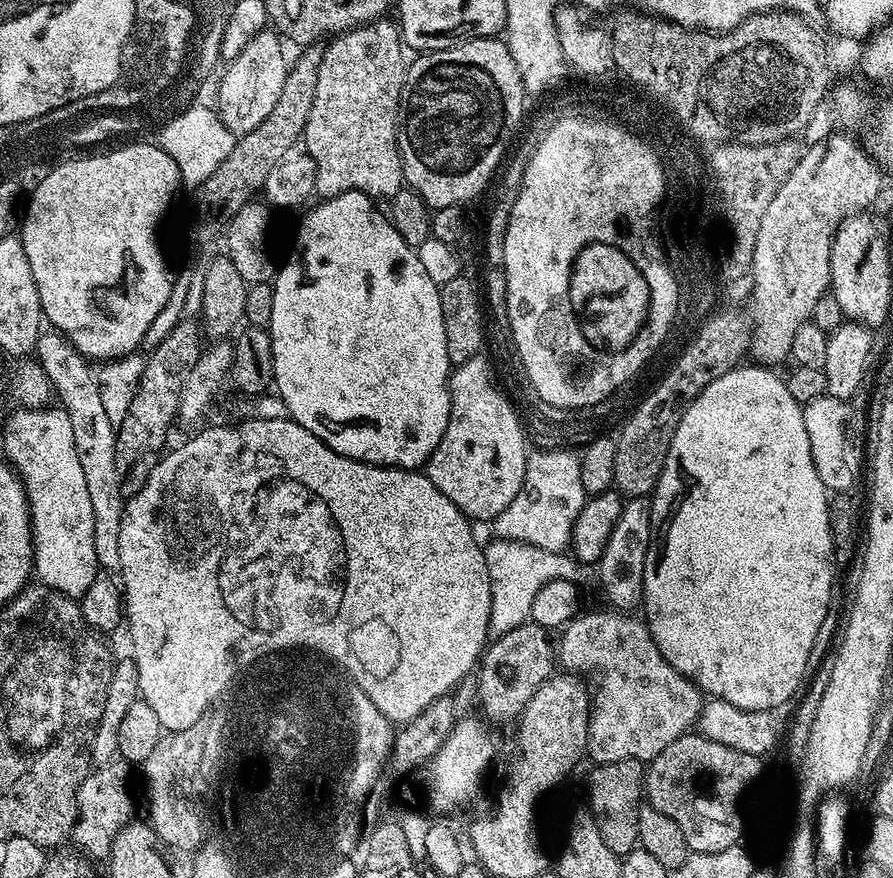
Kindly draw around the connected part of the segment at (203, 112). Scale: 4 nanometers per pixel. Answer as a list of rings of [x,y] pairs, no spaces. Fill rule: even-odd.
[[[189,106],[184,112],[178,113],[173,121],[161,129],[159,151],[170,154],[172,162],[178,166],[180,179],[185,185],[203,186],[214,172],[230,158],[230,150],[234,150],[238,136],[220,121],[219,111],[208,108]]]

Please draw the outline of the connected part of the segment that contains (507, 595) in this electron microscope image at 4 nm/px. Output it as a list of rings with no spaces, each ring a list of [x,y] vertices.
[[[493,539],[494,542],[486,544],[484,557],[486,558],[487,574],[490,578],[491,586],[491,612],[488,623],[488,634],[493,639],[504,636],[511,632],[516,626],[529,621],[533,608],[534,597],[542,586],[548,581],[566,580],[576,583],[585,583],[585,579],[590,572],[589,567],[581,563],[576,557],[566,552],[554,552],[542,549],[542,547],[530,546],[529,543],[522,543],[520,540]]]

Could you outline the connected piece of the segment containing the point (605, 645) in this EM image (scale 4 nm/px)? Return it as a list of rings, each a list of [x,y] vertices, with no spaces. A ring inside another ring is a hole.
[[[587,610],[581,611],[578,615],[575,616],[573,620],[569,620],[567,624],[564,625],[562,631],[559,633],[560,636],[560,645],[557,643],[555,645],[554,651],[555,655],[558,657],[558,664],[561,669],[564,670],[571,670],[573,673],[576,674],[585,674],[584,672],[589,672],[590,675],[592,675],[592,680],[590,679],[590,684],[591,684],[591,694],[592,694],[592,713],[590,714],[590,730],[588,731],[588,739],[590,741],[590,760],[592,756],[592,761],[591,763],[593,765],[599,765],[599,764],[606,764],[606,763],[614,763],[614,762],[621,762],[623,759],[636,759],[640,760],[643,762],[650,762],[652,759],[654,759],[658,754],[662,754],[662,750],[666,750],[666,746],[670,746],[670,742],[674,742],[675,740],[678,739],[678,737],[685,735],[689,731],[688,728],[697,723],[700,718],[700,711],[704,709],[704,702],[706,699],[705,693],[701,692],[700,688],[694,681],[691,680],[688,676],[683,676],[681,672],[676,670],[674,666],[670,664],[670,662],[666,662],[666,658],[662,656],[662,650],[658,650],[658,646],[654,642],[654,638],[650,634],[650,630],[648,629],[647,623],[639,615],[636,616],[630,616],[634,614],[629,614],[627,611],[624,610],[609,610],[610,612],[587,612]]]

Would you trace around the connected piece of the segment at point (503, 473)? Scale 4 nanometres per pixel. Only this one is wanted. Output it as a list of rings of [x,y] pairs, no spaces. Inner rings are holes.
[[[481,354],[470,358],[470,362],[455,365],[448,390],[450,418],[446,422],[446,434],[442,434],[442,442],[428,459],[426,475],[465,516],[473,521],[492,522],[498,514],[502,514],[502,510],[506,510],[506,506],[510,506],[510,502],[514,502],[514,494],[522,490],[530,444],[526,439],[524,426],[520,423],[517,409],[500,393],[486,356]]]

